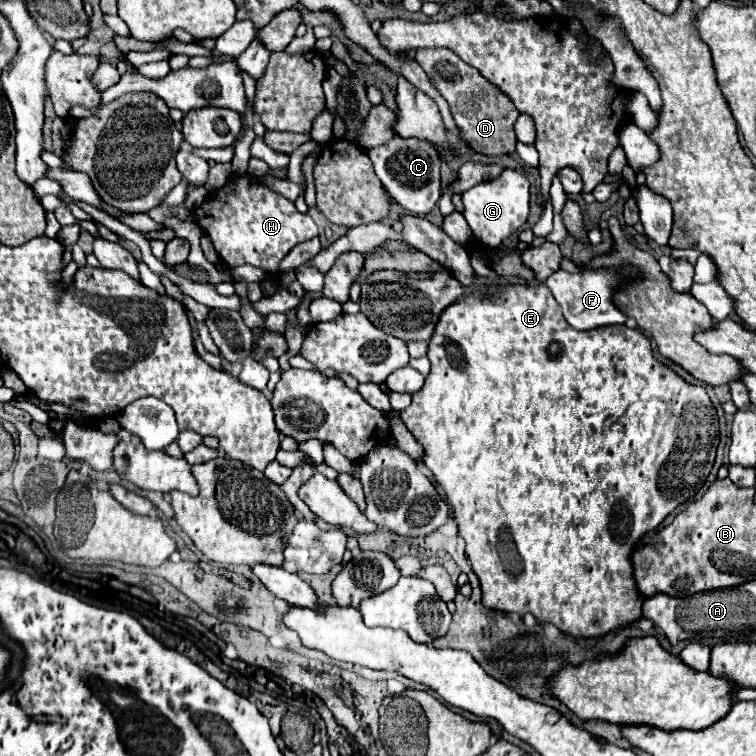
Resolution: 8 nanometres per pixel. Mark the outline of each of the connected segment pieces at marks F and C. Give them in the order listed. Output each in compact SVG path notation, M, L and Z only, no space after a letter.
M622 265L622 267L598 267L598 269L590 269L590 271L580 271L580 273L566 273L566 271L556 271L552 273L546 281L542 281L556 297L556 301L560 303L560 307L564 309L564 317L566 321L574 327L574 329L594 329L600 325L614 325L614 323L626 323L626 315L612 303L614 293L628 285L634 283L642 277L640 269L634 265Z
M394 137L388 143L370 149L368 155L384 189L402 209L406 209L412 215L426 215L438 203L442 157L434 143L428 143L426 139L418 137Z

